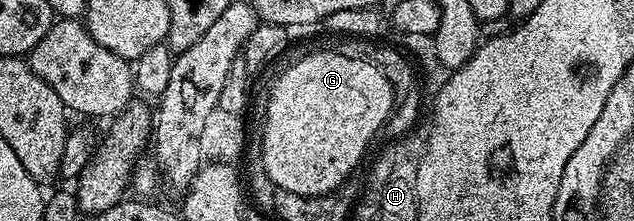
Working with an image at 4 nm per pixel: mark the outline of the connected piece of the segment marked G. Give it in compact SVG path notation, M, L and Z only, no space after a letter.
M325 50L322 54L309 54L306 58L301 58L298 62L293 62L277 79L273 82L273 87L269 90L269 103L265 106L265 127L260 127L260 134L263 140L263 165L267 170L267 175L274 182L277 190L295 192L299 196L314 198L324 194L334 193L346 185L345 181L353 174L353 169L361 162L361 157L365 154L365 149L373 142L373 137L389 121L389 114L393 106L393 86L388 82L388 76L375 63L366 62L363 59L351 60L351 56L340 52Z

